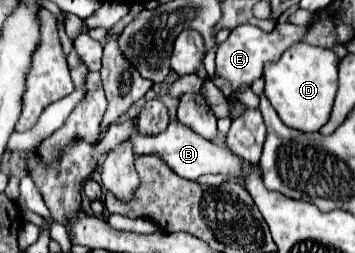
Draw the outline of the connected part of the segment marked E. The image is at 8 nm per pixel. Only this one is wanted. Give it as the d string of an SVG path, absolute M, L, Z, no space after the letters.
M290 22L284 24L276 24L276 28L266 34L256 26L236 26L232 30L232 34L228 36L226 42L220 44L218 54L216 54L216 70L222 78L230 80L232 88L238 88L242 84L252 84L256 78L262 76L264 70L264 62L276 62L286 48L290 48L292 44L296 44L298 40L302 40L302 36L306 34L308 26L296 26Z

